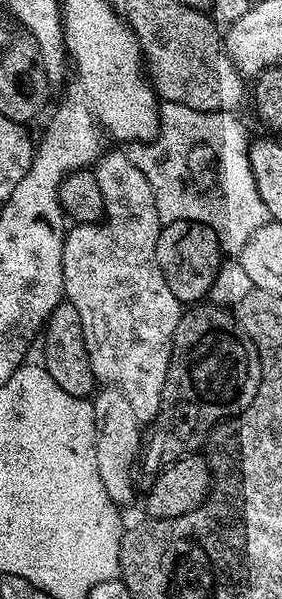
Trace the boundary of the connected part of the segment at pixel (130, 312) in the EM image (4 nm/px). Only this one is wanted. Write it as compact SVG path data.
M111 149L104 150L103 154L95 160L93 164L93 177L97 181L97 185L101 187L101 201L103 202L103 217L98 223L80 223L72 226L63 236L63 293L66 302L73 305L75 314L79 317L79 332L83 334L83 349L87 357L87 367L92 376L96 375L99 379L104 379L104 384L116 387L125 397L125 401L129 401L129 405L133 405L133 413L141 421L147 419L154 420L161 411L163 403L163 386L167 380L167 370L171 364L171 356L173 348L171 342L175 336L175 330L179 320L184 314L184 308L179 300L173 297L173 293L169 289L169 285L165 281L165 277L161 273L161 265L157 261L157 241L159 240L159 232L161 230L161 220L155 201L152 199L152 189L149 181L142 175L136 173L135 163L131 160L130 154L126 150L119 149L114 155Z

